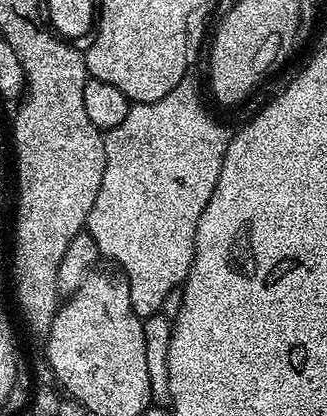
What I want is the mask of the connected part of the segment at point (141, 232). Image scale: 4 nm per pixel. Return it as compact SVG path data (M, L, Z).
M187 77L167 93L159 101L150 103L135 103L130 106L127 117L123 117L120 125L115 125L115 129L104 132L105 136L105 168L103 169L103 185L99 185L99 197L95 197L95 205L89 214L87 224L87 234L93 238L98 252L109 259L114 259L116 266L127 277L129 288L131 289L131 305L136 315L144 321L152 315L158 314L162 310L161 306L169 299L169 294L176 292L184 284L185 278L189 276L189 270L195 257L195 233L199 225L199 217L203 209L207 209L207 201L211 201L211 193L215 193L215 185L219 181L219 169L223 169L223 157L227 153L227 145L231 138L230 132L225 132L225 127L221 123L216 123L209 116L209 111L205 108L205 103L201 100L201 87Z

